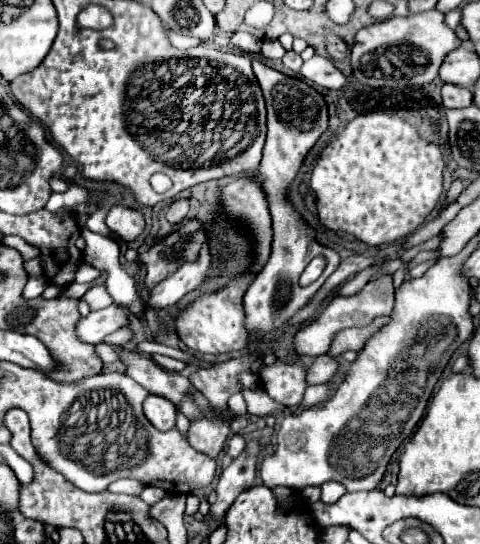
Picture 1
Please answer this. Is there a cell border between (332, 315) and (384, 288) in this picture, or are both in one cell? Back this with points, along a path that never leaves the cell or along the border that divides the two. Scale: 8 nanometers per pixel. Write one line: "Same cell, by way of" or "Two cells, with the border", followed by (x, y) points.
Same cell, by way of (358, 301)

